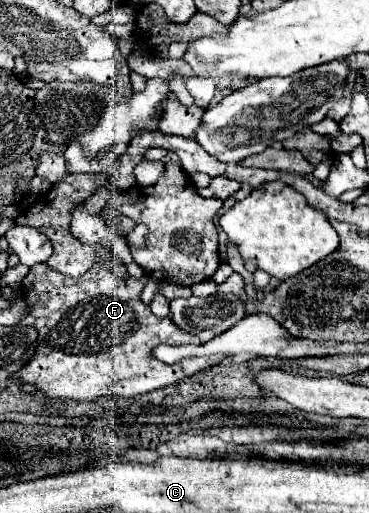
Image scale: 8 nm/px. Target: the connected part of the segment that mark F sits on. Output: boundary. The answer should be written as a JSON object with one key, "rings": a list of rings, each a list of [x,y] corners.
{"rings":[[[40,263],[26,275],[22,293],[32,307],[22,323],[38,329],[38,351],[18,379],[32,383],[34,391],[42,391],[50,399],[94,401],[102,395],[132,397],[188,379],[222,361],[222,357],[192,357],[176,365],[158,363],[152,355],[154,347],[162,343],[198,345],[200,339],[176,327],[170,317],[158,319],[152,315],[150,307],[138,299],[140,289],[128,289],[126,281],[110,273],[104,263],[94,265],[92,273],[78,279]]]}

